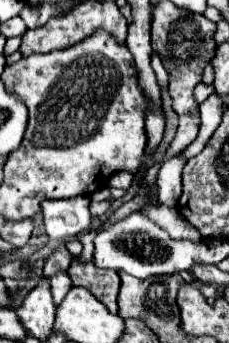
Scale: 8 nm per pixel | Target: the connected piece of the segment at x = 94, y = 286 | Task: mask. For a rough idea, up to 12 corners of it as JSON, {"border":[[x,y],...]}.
{"border":[[73,260],[73,286],[87,288],[117,314],[117,272]]}

